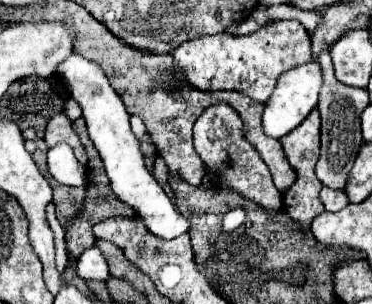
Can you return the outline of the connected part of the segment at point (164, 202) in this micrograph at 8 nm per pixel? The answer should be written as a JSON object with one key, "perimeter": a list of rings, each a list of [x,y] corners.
{"perimeter":[[[74,57],[58,65],[58,75],[64,79],[72,99],[76,99],[84,111],[88,135],[104,161],[114,195],[136,211],[136,215],[144,221],[146,229],[152,235],[160,239],[174,239],[186,233],[190,227],[188,219],[174,211],[172,201],[146,169],[144,155],[140,151],[140,141],[134,137],[130,129],[130,115],[118,93],[114,93],[114,89],[106,81],[106,75],[102,75],[102,69],[90,61],[84,61],[82,57]]]}

